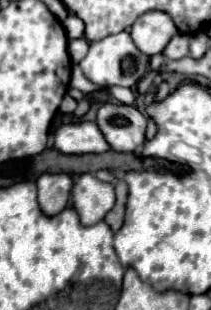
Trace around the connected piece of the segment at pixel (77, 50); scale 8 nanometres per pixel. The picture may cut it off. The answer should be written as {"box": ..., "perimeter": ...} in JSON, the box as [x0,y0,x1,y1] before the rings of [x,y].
{"box":[69,39,89,63],"perimeter":[[[71,39],[69,41],[69,55],[71,55],[71,61],[73,63],[79,63],[85,55],[87,55],[87,49],[89,49],[89,41],[87,39]]]}

